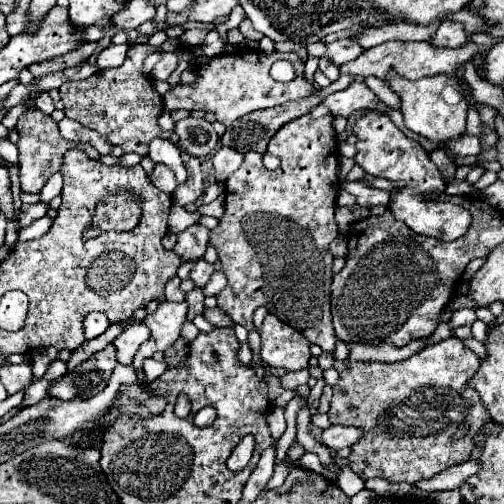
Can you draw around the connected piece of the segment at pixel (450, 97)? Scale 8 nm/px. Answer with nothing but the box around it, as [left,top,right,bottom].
[385,70,467,142]

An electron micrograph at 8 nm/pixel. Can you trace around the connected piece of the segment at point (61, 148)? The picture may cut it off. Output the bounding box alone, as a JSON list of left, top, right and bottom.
[15,110,99,192]

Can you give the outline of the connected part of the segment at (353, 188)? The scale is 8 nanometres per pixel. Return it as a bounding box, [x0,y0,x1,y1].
[345,180,389,208]

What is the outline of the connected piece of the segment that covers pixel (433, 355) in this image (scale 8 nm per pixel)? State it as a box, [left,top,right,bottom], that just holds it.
[327,336,491,484]

